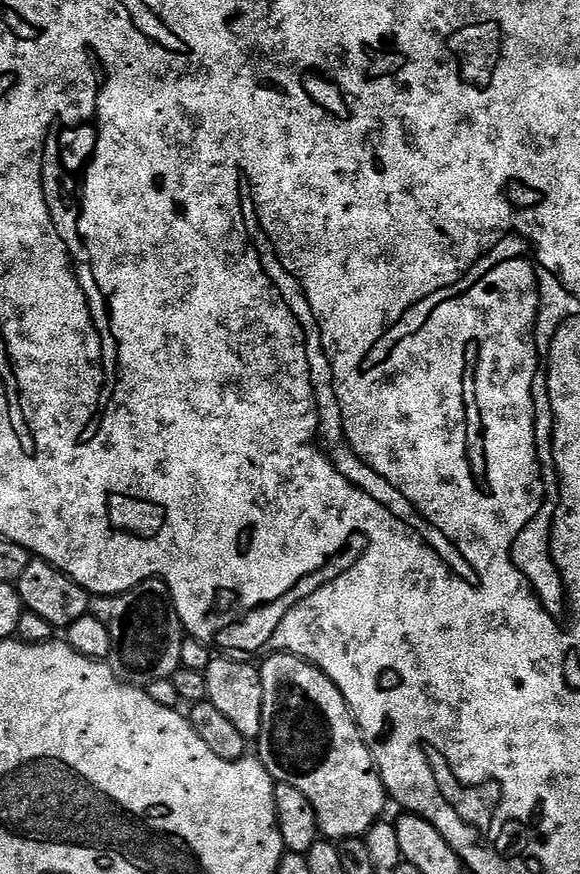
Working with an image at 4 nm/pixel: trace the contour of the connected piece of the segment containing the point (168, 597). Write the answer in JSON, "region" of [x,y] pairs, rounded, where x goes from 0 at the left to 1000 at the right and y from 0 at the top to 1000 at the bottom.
{"region":[[[274,661],[247,664],[238,670],[205,677],[202,682],[160,681],[159,685],[166,689],[169,712],[176,712],[183,721],[190,721],[193,768],[214,781],[253,785],[274,778],[293,778],[297,772],[314,763],[321,724],[316,714],[310,713],[310,705],[303,700],[303,691],[297,688],[297,676],[281,664]]]}

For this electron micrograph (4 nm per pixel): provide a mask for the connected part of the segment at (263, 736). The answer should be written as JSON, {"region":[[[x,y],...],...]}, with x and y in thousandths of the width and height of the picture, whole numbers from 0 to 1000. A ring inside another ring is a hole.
{"region":[[[474,746],[471,751],[457,751],[447,756],[445,763],[452,776],[452,835],[445,843],[445,852],[448,851],[445,868],[448,873],[469,887],[471,894],[507,899],[514,904],[521,904],[521,908],[528,908],[528,913],[534,913],[534,922],[541,922],[541,931],[548,931],[552,951],[564,960],[584,963],[612,957],[628,958],[648,944],[648,939],[664,932],[662,915],[666,916],[666,907],[655,884],[648,881],[648,873],[641,871],[638,858],[629,854],[628,847],[621,842],[621,832],[616,831],[607,814],[600,811],[593,795],[586,793],[583,785],[576,785],[572,777],[553,764],[543,764],[533,755],[522,755],[517,751],[503,751],[498,746]]]}

